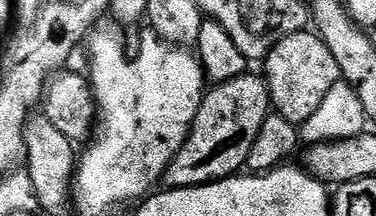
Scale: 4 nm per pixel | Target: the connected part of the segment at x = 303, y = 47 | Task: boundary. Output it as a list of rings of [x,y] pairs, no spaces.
[[[311,30],[283,37],[264,58],[263,65],[263,78],[270,90],[274,113],[293,123],[296,128],[317,112],[321,102],[325,100],[326,93],[333,88],[333,84],[342,79],[333,52],[330,52],[328,45]]]

